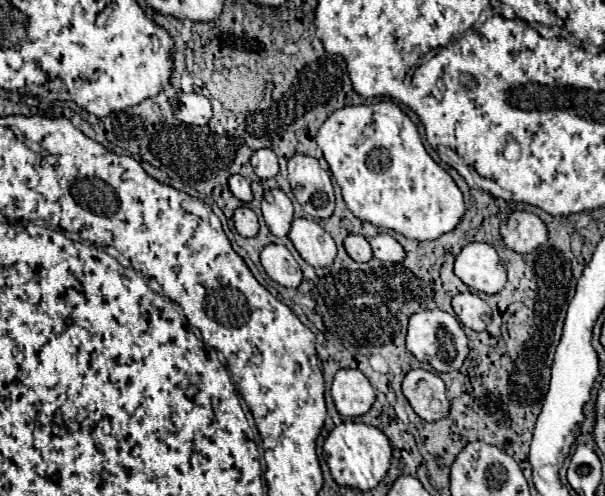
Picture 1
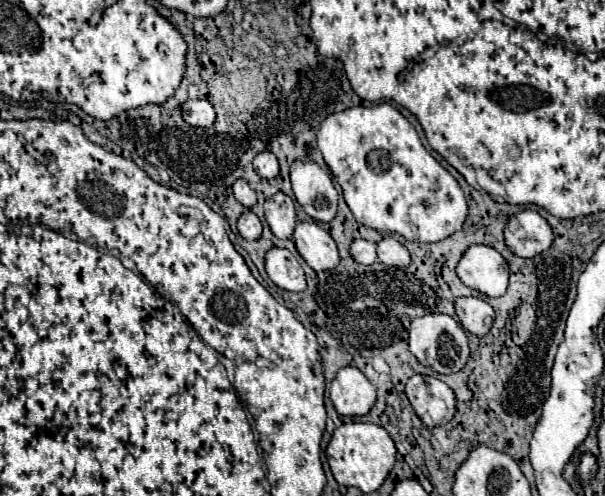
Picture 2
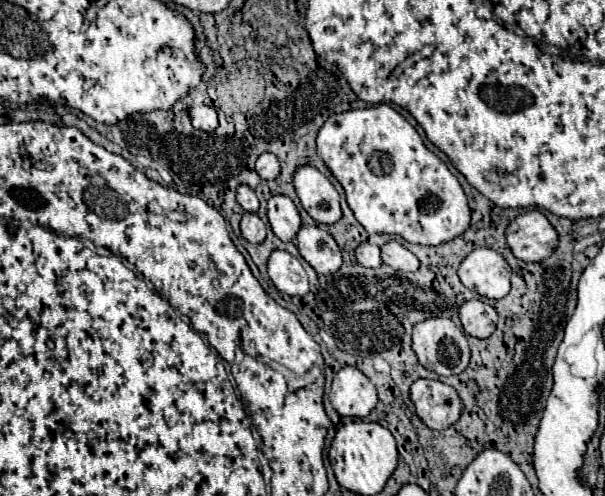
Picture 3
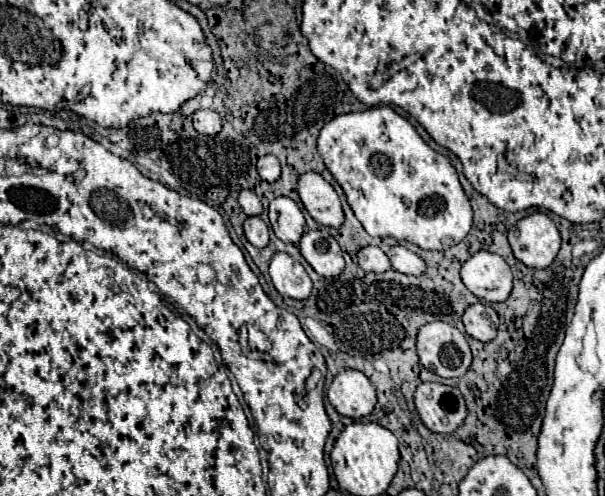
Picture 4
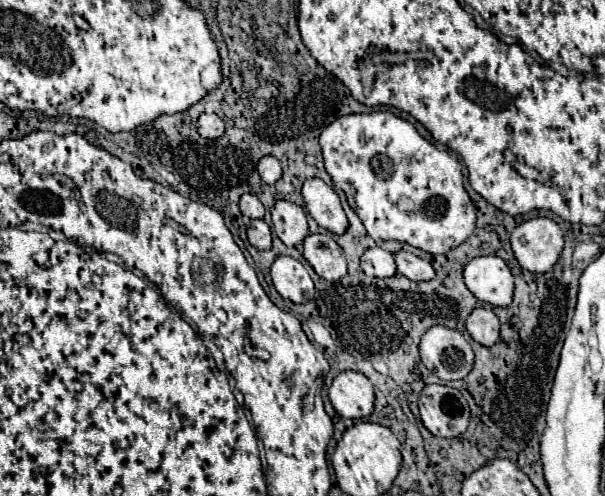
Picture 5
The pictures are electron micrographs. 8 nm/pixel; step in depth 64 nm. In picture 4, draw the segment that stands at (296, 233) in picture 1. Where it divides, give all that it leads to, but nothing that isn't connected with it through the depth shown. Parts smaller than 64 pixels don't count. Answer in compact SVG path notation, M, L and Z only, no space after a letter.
M308 230L300 240L300 254L318 276L336 278L344 270L342 250L328 232Z

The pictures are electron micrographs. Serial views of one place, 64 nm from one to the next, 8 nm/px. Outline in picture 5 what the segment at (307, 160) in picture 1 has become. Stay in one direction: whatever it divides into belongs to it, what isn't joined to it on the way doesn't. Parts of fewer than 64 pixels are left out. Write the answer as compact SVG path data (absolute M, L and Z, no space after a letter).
M306 180L302 186L302 198L306 210L320 228L326 228L338 236L346 232L348 218L342 210L338 194L328 184L322 180Z

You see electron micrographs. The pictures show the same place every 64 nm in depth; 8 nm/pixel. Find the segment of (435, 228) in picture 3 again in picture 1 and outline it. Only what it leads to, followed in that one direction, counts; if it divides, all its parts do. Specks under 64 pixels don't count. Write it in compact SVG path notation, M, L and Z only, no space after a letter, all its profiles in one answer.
M394 102L344 106L320 126L316 140L356 218L412 240L436 240L462 220L466 208L460 188L432 160L416 124Z

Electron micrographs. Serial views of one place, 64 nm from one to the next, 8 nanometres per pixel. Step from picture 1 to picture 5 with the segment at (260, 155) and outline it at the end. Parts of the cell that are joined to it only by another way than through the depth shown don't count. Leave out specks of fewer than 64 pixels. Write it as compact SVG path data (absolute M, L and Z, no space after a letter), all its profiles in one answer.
M264 156L258 164L258 172L264 184L276 184L276 180L280 180L282 176L282 168L280 162L274 156Z

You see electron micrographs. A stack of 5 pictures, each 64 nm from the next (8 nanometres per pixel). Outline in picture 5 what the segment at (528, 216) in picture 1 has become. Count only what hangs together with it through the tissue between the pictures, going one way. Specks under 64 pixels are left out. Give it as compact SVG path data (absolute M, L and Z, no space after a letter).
M532 218L514 228L510 242L522 268L544 274L562 254L564 234L552 218Z

